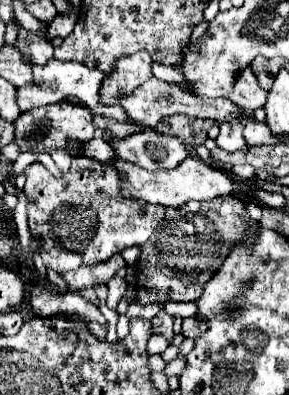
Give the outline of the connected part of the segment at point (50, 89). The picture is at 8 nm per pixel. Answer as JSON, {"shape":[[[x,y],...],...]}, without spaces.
{"shape":[[[51,60],[43,66],[35,66],[33,68],[33,80],[27,84],[27,86],[21,86],[17,88],[17,104],[21,108],[21,112],[27,112],[31,108],[37,108],[37,106],[45,106],[45,104],[53,104],[53,102],[59,102],[59,100],[65,100],[67,96],[77,96],[81,102],[87,104],[89,110],[93,112],[99,112],[107,118],[113,118],[117,122],[125,122],[125,124],[133,124],[133,120],[129,118],[129,114],[125,112],[125,108],[121,106],[103,106],[99,104],[99,98],[97,98],[97,92],[99,92],[99,84],[103,82],[105,78],[105,72],[101,70],[91,70],[79,62],[59,62],[59,60]]]}

